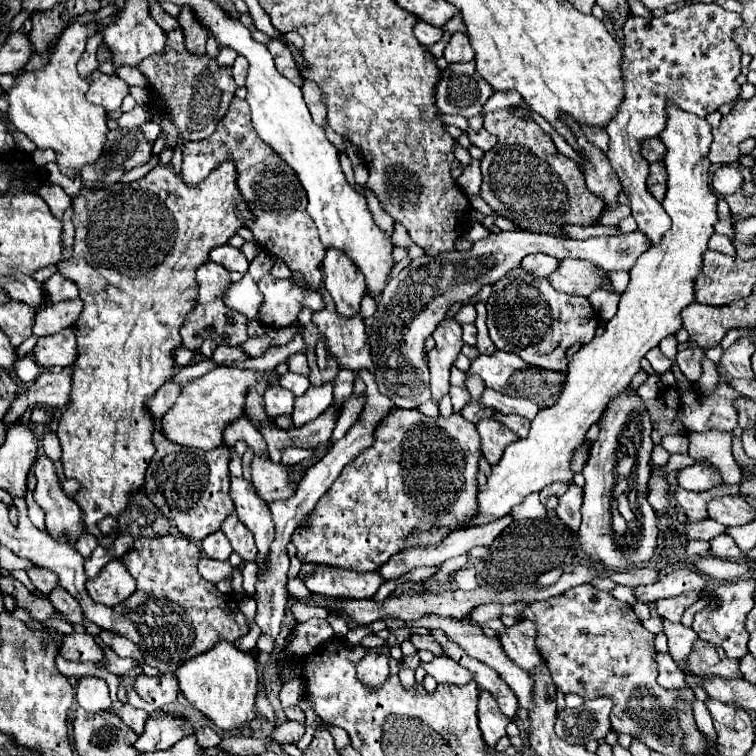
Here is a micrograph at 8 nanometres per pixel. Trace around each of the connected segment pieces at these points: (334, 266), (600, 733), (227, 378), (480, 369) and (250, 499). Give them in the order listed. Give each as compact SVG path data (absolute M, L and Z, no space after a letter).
M338 248L326 250L322 270L324 270L324 286L334 298L338 314L356 316L360 310L360 300L366 294L364 274Z
M608 698L588 700L578 708L566 708L562 712L558 712L558 720L556 720L554 730L568 744L586 744L590 740L602 740L610 732L610 720L608 720L610 710L612 710L612 700L608 700Z
M218 366L204 376L190 380L182 388L174 406L162 416L160 432L164 432L164 436L170 442L186 446L186 448L214 450L214 448L222 446L224 428L232 420L242 416L242 410L246 404L246 392L258 380L266 380L268 384L278 384L278 374L276 372L254 372L254 370Z
M502 350L494 352L490 356L478 356L478 360L472 362L468 372L478 374L486 382L486 386L494 388L496 392L502 392L508 396L518 396L518 398L528 398L528 400L534 400L538 404L546 404L554 396L558 396L562 390L562 384L566 380L566 376L562 372L532 368L524 360L520 360L520 356L516 356L514 352L502 352Z
M230 476L230 498L236 506L238 518L256 538L256 546L260 550L256 564L262 566L274 540L274 524L268 506L264 500L260 500L260 496L256 496L256 488L252 488L248 480L236 476Z

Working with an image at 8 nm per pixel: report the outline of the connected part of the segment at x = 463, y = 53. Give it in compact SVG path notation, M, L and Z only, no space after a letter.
M454 32L450 42L446 44L444 48L444 58L452 64L456 62L468 62L474 58L474 52L470 48L470 42L468 42L468 36L464 32Z

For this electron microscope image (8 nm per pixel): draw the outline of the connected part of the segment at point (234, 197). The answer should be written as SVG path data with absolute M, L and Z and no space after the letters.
M222 162L198 186L184 184L168 164L152 168L144 178L130 184L118 182L100 190L82 188L72 198L72 210L76 228L72 258L62 260L56 268L78 286L84 310L72 326L78 338L78 358L72 364L70 400L56 432L62 444L64 478L80 482L80 490L72 500L82 510L82 524L86 532L98 538L102 548L110 548L116 532L104 536L98 522L124 512L130 506L130 496L144 486L144 474L154 456L154 416L148 412L146 402L174 376L172 352L180 346L178 330L196 306L196 268L208 262L212 248L224 246L246 224L236 218L236 212L242 212L246 218L250 214L236 188L236 168L232 162Z

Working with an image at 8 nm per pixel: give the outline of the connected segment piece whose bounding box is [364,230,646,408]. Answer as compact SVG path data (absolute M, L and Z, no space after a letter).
M636 230L622 236L600 236L588 240L570 240L556 234L536 232L498 232L486 240L478 240L468 252L448 252L436 256L420 256L412 260L396 278L392 278L378 304L374 316L366 318L366 332L372 346L374 376L380 392L398 408L418 408L430 400L430 372L422 362L424 340L436 330L454 302L464 302L476 296L484 284L494 284L510 270L520 266L520 260L530 254L550 254L558 260L584 258L600 264L606 272L630 270L640 254L646 252L646 236Z

